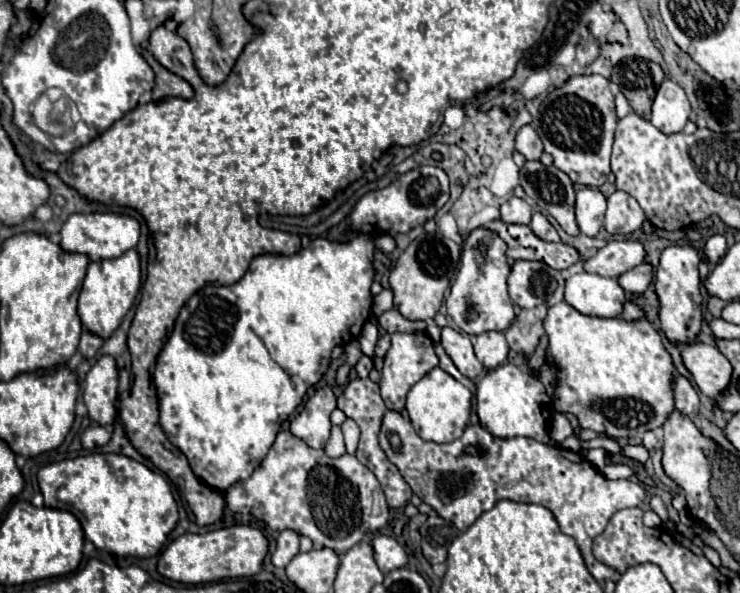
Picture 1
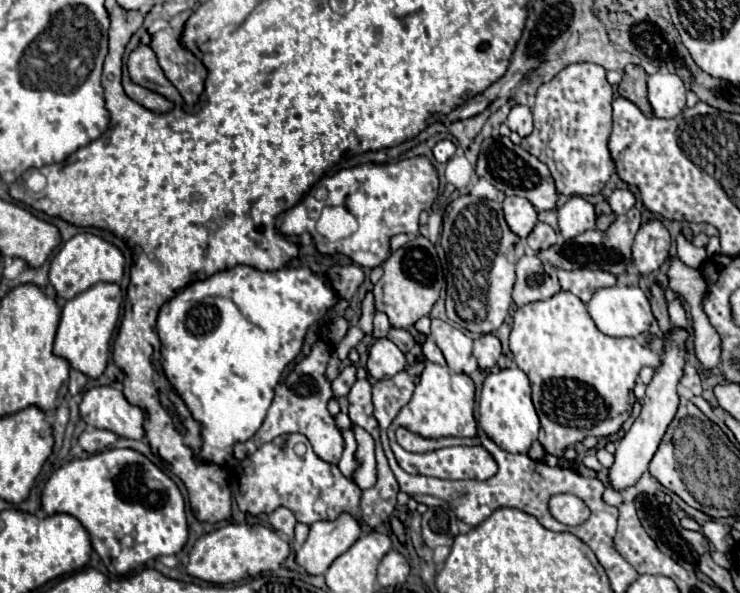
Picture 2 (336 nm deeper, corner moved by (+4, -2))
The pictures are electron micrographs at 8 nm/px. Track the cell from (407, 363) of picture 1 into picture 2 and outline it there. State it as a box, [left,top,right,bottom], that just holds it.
[368,338,406,380]

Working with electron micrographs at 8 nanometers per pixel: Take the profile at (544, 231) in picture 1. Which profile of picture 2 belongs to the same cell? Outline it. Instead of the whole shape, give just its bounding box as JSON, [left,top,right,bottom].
[528,222,556,252]

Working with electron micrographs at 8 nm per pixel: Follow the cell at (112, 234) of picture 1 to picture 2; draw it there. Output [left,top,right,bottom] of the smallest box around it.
[50,232,124,300]

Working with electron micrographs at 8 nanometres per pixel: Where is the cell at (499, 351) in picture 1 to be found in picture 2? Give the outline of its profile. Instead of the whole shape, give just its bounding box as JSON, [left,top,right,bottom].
[474,334,502,370]

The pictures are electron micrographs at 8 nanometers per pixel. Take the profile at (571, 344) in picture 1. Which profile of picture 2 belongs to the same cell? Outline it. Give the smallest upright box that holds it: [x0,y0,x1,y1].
[510,292,660,458]

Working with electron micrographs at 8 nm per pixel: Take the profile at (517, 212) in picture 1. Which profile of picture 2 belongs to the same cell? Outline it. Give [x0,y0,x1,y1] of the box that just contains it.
[504,196,538,238]

